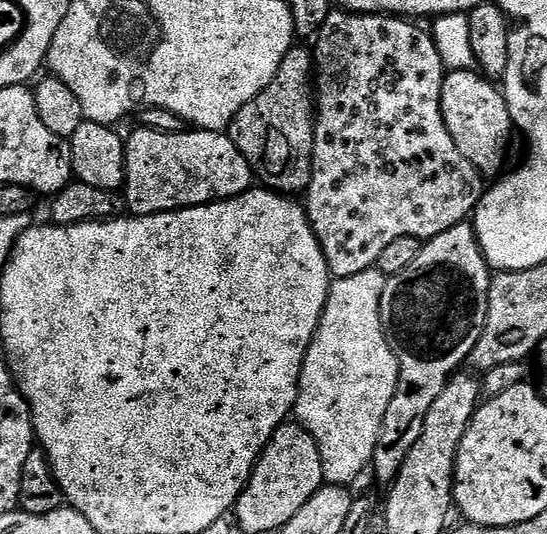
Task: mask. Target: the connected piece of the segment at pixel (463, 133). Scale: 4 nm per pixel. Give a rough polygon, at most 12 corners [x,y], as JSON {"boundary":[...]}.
{"boundary":[[447,70],[440,105],[456,149],[497,172],[516,128],[497,82]]}

